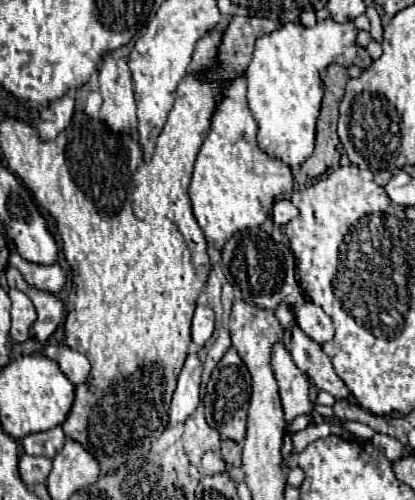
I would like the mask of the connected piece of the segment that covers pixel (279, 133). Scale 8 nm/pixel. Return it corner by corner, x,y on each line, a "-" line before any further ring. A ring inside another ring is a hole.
327,17
323,21
317,21
315,27
303,27
301,23
285,23
279,29
275,29
273,33
257,39
253,59
245,73
247,73
247,101
249,101
249,109
255,117
255,121
259,125
259,147
265,153
287,161
291,167
301,165
313,153
316,123
317,117
319,117
319,105
321,105
321,91
319,91
321,69
327,69
331,63
337,63
343,67
357,65
359,69
365,69
365,67
369,67
369,63
373,63
367,49
359,47
355,43
355,37
357,37
357,27
353,25
353,21
335,23
331,17

